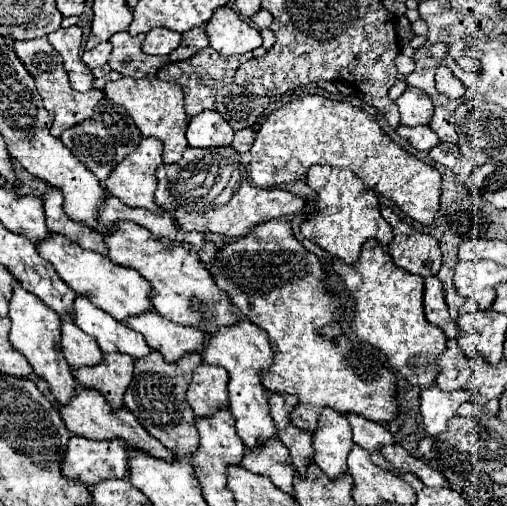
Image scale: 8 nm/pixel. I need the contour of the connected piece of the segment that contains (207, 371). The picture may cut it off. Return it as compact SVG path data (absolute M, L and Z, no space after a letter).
M200 364L186 390L186 400L196 416L214 414L218 408L228 406L228 372L220 366Z

